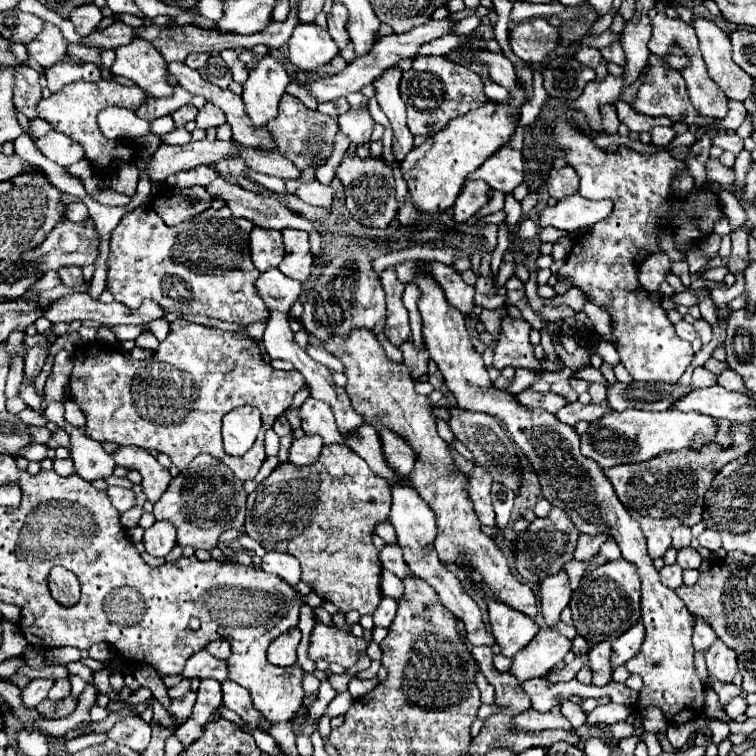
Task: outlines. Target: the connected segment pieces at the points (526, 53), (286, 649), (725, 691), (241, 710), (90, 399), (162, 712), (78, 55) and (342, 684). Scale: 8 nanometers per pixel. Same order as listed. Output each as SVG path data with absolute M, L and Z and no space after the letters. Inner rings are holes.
M542 17L518 23L510 31L512 53L528 63L544 61L558 47L558 41L560 29Z
M294 627L288 633L274 639L272 645L268 647L268 661L278 665L278 667L294 665L296 663L296 649L300 645L300 639L302 639L302 633L300 633L298 627Z
M708 675L708 679L706 679L706 685L708 685L708 687L712 687L712 689L718 693L722 709L728 705L728 701L730 701L732 697L740 695L740 691L742 691L742 689L740 689L740 687L736 687L736 685L722 685L720 681L714 681L714 677L710 677L710 675Z
M226 679L222 683L222 693L224 693L222 705L226 709L238 713L244 721L256 721L256 725L258 725L260 731L270 733L270 729L272 729L270 721L266 721L266 717L262 717L258 713L258 709L254 709L254 703L250 701L250 693L246 693L246 689L242 689L242 685Z
M176 319L170 323L168 337L160 343L160 349L144 361L132 359L130 355L118 353L112 347L100 345L82 345L74 353L74 369L70 375L70 395L86 413L86 427L84 433L94 437L96 441L112 441L116 445L136 445L148 451L164 453L172 459L172 463L182 471L186 465L200 453L210 453L218 457L224 465L232 469L232 473L246 481L254 479L262 461L266 459L264 453L264 431L270 429L292 403L294 393L304 387L306 381L298 371L278 371L272 365L266 365L260 357L260 349L256 341L244 331L226 333L216 327L206 327L198 323L190 323L186 319ZM252 399L260 399L260 413L262 413L262 429L254 447L244 457L232 457L222 447L222 417L238 405L254 405Z
M152 699L152 711L154 711L154 721L156 723L162 723L162 725L166 725L166 727L170 727L170 729L176 729L178 727L178 723L170 717L170 713L162 707L162 703L158 701L158 699Z
M68 43L67 53L73 60L92 62L102 68L101 56L97 49L87 48L82 45Z
M330 675L329 676L329 682L335 689L337 693L343 693L347 691L347 685L350 681L350 679L354 678L355 675Z

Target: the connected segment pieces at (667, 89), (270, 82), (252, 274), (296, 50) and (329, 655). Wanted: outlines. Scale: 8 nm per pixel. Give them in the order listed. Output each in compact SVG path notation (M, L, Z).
M650 53L650 69L646 73L646 81L638 89L632 109L636 109L638 113L644 113L644 115L650 115L650 117L666 115L668 119L682 121L686 125L708 125L708 121L710 121L710 119L704 119L702 115L698 115L696 109L690 105L688 89L684 85L684 79L680 77L680 73L676 69L670 69L662 61L662 57L658 57L656 53Z
M266 55L250 69L250 77L244 83L242 99L244 109L254 127L262 127L268 121L274 121L278 115L278 101L284 95L290 75L286 67L278 63L272 55Z
M136 207L130 213L126 213L120 219L118 227L112 231L106 287L110 289L116 301L128 305L130 309L138 309L138 305L142 305L144 299L152 299L154 303L162 305L166 313L206 315L236 325L250 325L258 319L266 319L270 311L256 289L256 279L260 271L254 267L248 255L248 235L252 227L254 223L250 219L234 217L226 207L206 209L194 219L182 221L174 227L168 227L154 209Z
M298 25L288 41L288 47L290 61L304 71L320 69L338 55L338 47L332 37L318 25Z
M318 623L310 635L310 659L324 659L328 663L338 663L348 669L358 663L360 655L366 653L370 641L372 631L364 631L362 637L354 637L350 631Z

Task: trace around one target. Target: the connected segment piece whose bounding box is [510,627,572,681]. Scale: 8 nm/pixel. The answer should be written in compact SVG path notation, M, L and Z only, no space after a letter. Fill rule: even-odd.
M540 629L538 635L512 657L510 673L518 681L544 677L564 655L572 651L572 641L558 633L558 629Z

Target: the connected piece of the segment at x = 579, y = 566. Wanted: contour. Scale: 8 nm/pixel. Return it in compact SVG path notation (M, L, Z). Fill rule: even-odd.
M574 559L566 563L566 571L568 571L568 577L570 577L572 589L578 587L580 579L584 576L584 569L586 569L586 563L580 563L580 561L574 561Z

